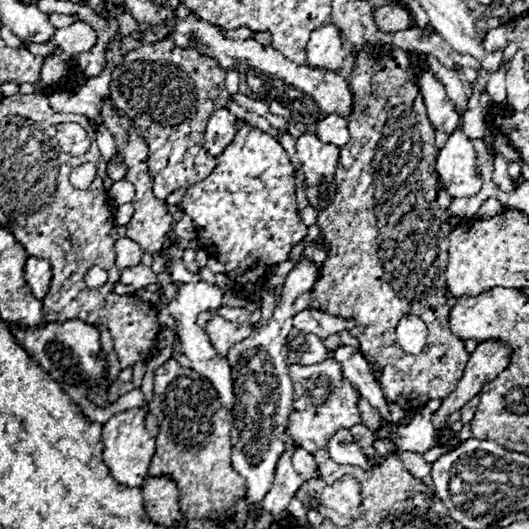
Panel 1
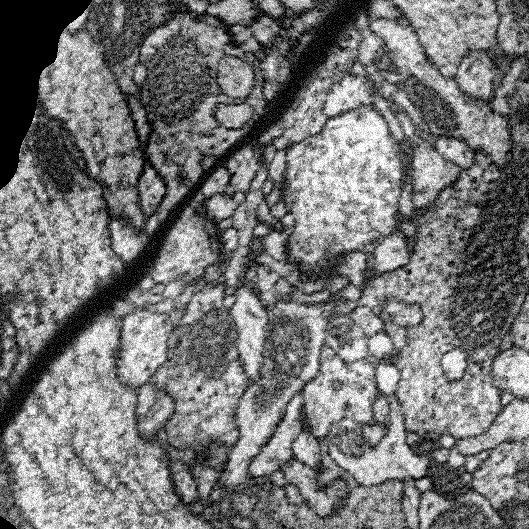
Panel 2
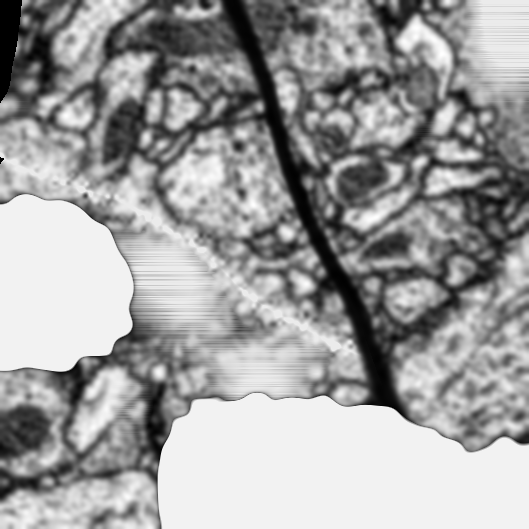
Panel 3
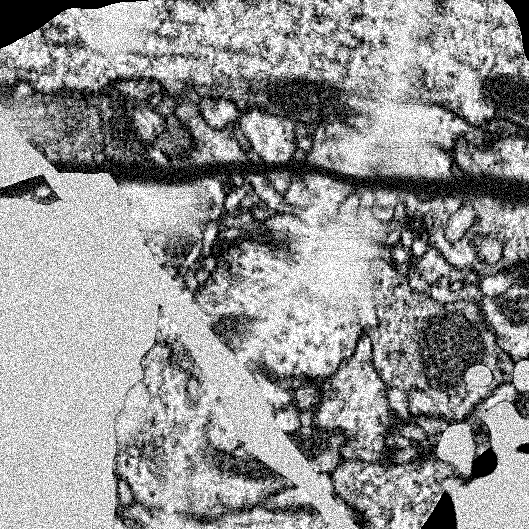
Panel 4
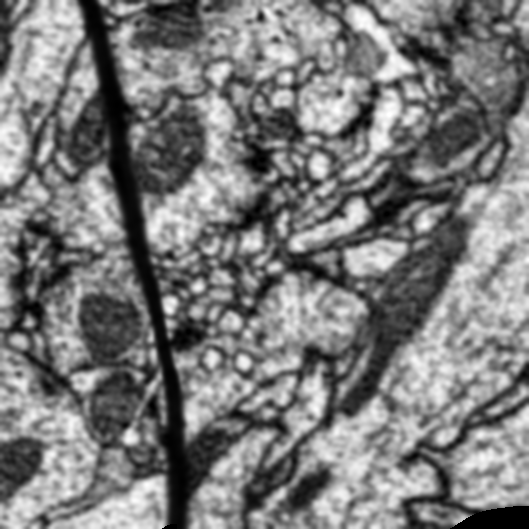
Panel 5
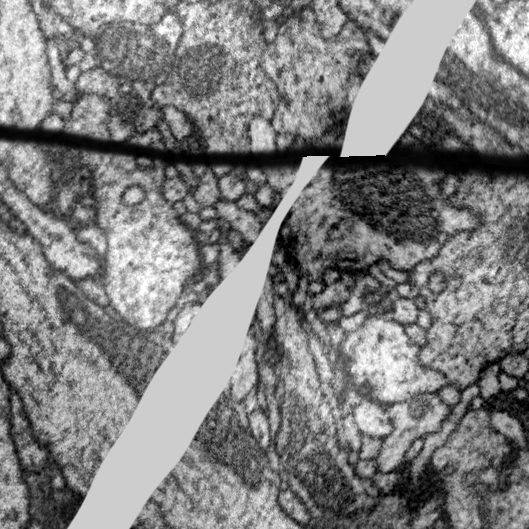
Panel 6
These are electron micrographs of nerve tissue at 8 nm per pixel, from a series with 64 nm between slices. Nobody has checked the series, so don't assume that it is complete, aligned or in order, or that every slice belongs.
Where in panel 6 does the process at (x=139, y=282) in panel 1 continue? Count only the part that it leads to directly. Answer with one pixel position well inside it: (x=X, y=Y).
(x=231, y=187)

